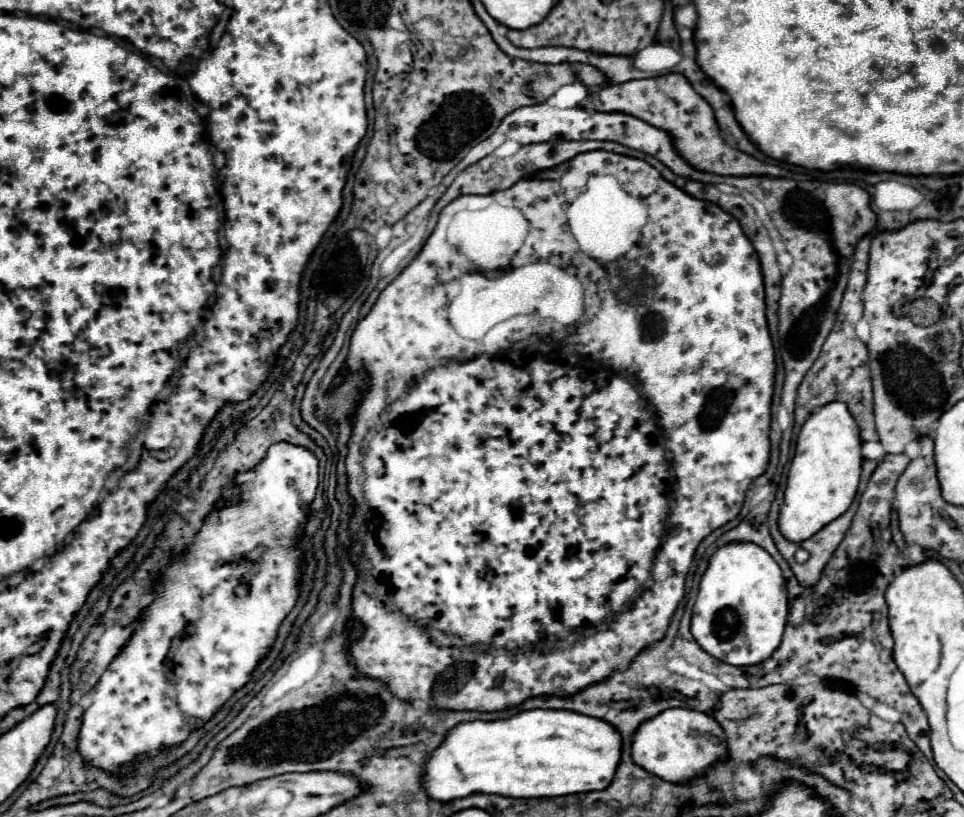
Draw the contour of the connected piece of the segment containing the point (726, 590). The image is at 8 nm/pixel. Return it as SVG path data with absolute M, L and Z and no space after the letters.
M729 543L711 557L699 583L691 633L713 657L729 665L759 665L781 645L789 617L785 579L775 559L755 543Z

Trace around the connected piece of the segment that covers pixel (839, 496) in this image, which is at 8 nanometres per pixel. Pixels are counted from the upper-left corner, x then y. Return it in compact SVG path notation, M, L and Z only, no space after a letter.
M827 403L825 407L813 411L801 427L795 457L787 475L785 503L781 505L779 515L781 533L793 543L803 543L827 523L843 515L857 493L861 463L863 455L859 427L853 423L845 403Z

